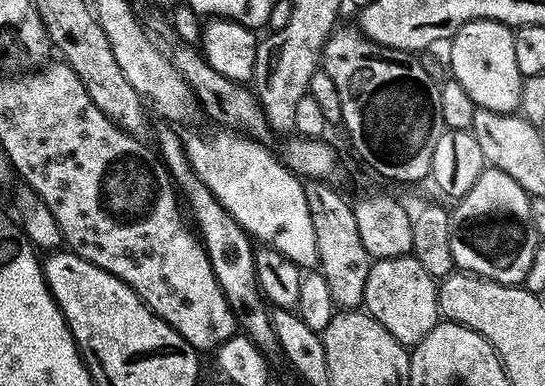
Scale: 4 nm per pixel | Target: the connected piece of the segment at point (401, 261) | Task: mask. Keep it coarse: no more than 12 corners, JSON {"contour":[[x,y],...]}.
{"contour":[[411,255],[373,260],[363,308],[415,347],[442,317]]}

